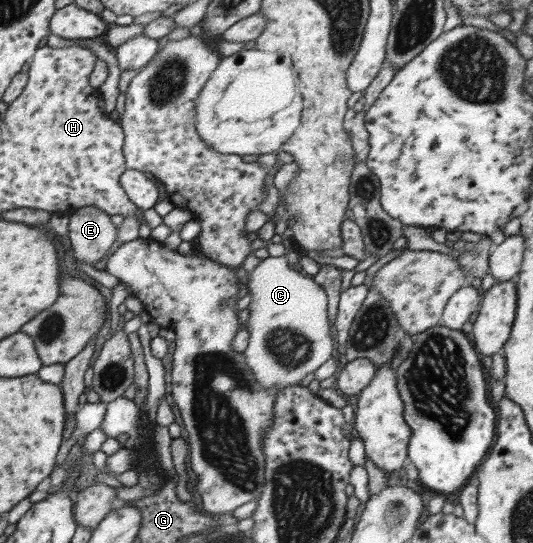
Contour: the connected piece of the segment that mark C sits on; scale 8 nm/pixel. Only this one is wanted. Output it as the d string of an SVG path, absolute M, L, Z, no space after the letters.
M287 256L267 257L260 260L256 268L249 272L246 279L250 305L250 319L245 323L245 329L250 332L247 348L244 351L248 368L254 372L256 381L261 387L288 387L299 385L300 381L314 373L321 365L332 358L334 343L330 336L331 323L327 315L327 294L314 279L290 268L291 260Z

